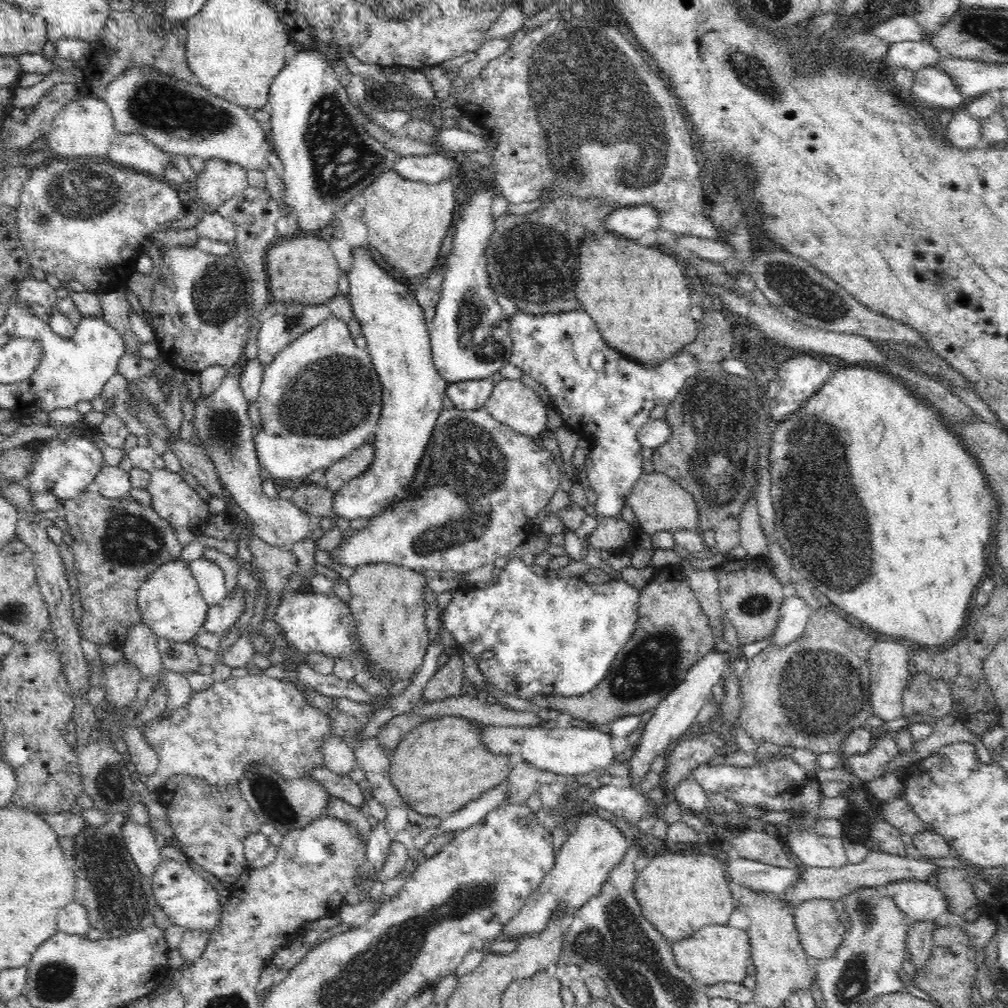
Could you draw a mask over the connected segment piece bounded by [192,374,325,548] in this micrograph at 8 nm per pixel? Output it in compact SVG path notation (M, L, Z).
M228 374L220 384L220 388L216 388L215 392L208 397L202 397L194 404L195 418L192 420L194 426L193 442L201 440L202 444L198 445L202 451L208 455L208 459L214 463L216 467L216 475L220 478L220 482L224 488L228 490L230 497L238 503L238 506L247 514L247 518L252 525L252 534L262 538L264 542L270 543L272 546L290 548L293 544L304 538L311 538L316 542L324 536L325 530L322 530L318 523L313 524L310 515L305 513L298 504L294 504L291 499L284 500L281 497L270 498L263 494L263 484L258 474L260 466L258 466L258 457L255 449L255 436L252 433L252 421L248 417L248 402L244 397L243 390L240 386L240 378L235 378Z

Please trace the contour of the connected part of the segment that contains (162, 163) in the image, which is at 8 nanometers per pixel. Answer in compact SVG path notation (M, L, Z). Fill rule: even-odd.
M118 133L107 156L112 164L156 178L164 176L168 165L175 166L169 160L169 154L148 142L142 134Z

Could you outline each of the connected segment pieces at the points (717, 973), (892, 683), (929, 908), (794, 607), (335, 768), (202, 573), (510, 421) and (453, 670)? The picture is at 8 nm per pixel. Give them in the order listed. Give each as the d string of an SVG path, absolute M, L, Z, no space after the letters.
M706 925L692 936L670 942L674 960L698 982L707 986L718 983L742 983L748 976L751 961L750 941L746 930L728 925Z
M878 637L874 645L869 653L871 707L874 716L888 723L903 716L902 696L911 674L909 653L907 645L902 645L892 638Z
M913 879L883 886L883 892L896 903L908 922L935 921L945 910L948 901L941 890L926 881Z
M788 591L779 612L779 622L772 635L771 645L788 646L804 634L813 610L793 591Z
M333 734L330 739L325 739L322 744L322 753L324 753L324 767L332 772L348 775L351 770L358 767L358 760L353 748L350 748L338 734Z
M199 557L189 564L201 594L209 606L216 606L227 598L225 574L214 562Z
M504 378L498 382L483 408L518 434L538 439L546 430L546 404L518 379Z
M460 654L449 656L447 664L437 670L427 682L422 700L432 702L432 700L444 700L452 696L462 696L464 677L463 660Z

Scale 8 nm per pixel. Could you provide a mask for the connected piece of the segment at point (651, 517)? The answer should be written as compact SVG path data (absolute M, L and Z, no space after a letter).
M654 471L643 474L628 494L625 504L632 508L640 523L640 531L653 535L655 532L666 530L697 530L699 514L693 496L684 490L675 480L667 474Z

